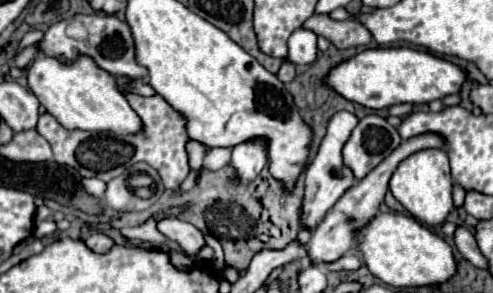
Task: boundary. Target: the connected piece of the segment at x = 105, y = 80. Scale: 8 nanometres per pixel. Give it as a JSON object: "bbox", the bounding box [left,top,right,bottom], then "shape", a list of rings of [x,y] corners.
{"bbox":[26,55,142,135],"shape":[[[40,55],[26,71],[28,88],[50,115],[66,129],[108,131],[116,135],[134,135],[142,131],[138,113],[130,107],[124,91],[118,87],[114,75],[100,69],[88,55],[78,55],[70,63],[60,63],[56,57]]]}

